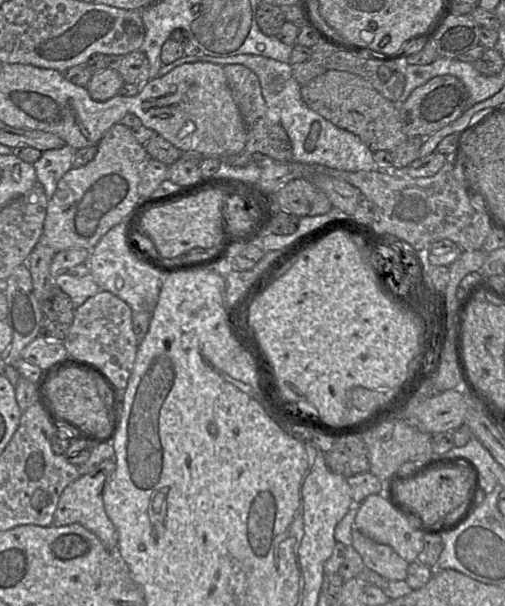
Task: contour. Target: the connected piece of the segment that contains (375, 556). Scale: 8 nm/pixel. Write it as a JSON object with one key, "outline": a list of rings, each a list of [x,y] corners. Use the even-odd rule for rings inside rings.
{"outline":[[[353,523],[353,529],[352,529],[352,546],[360,554],[366,568],[378,573],[379,575],[386,578],[387,580],[394,580],[394,581],[405,580],[406,581],[407,569],[408,569],[409,563],[405,559],[400,557],[397,554],[397,552],[389,545],[377,543],[373,541],[372,539],[363,535],[360,531],[354,528],[354,523]]]}

